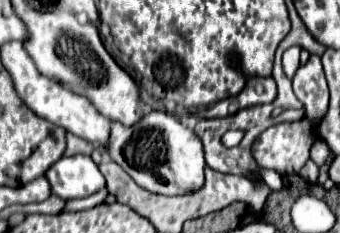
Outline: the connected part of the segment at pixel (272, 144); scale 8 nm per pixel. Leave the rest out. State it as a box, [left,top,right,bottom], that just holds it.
[252,120,316,176]

